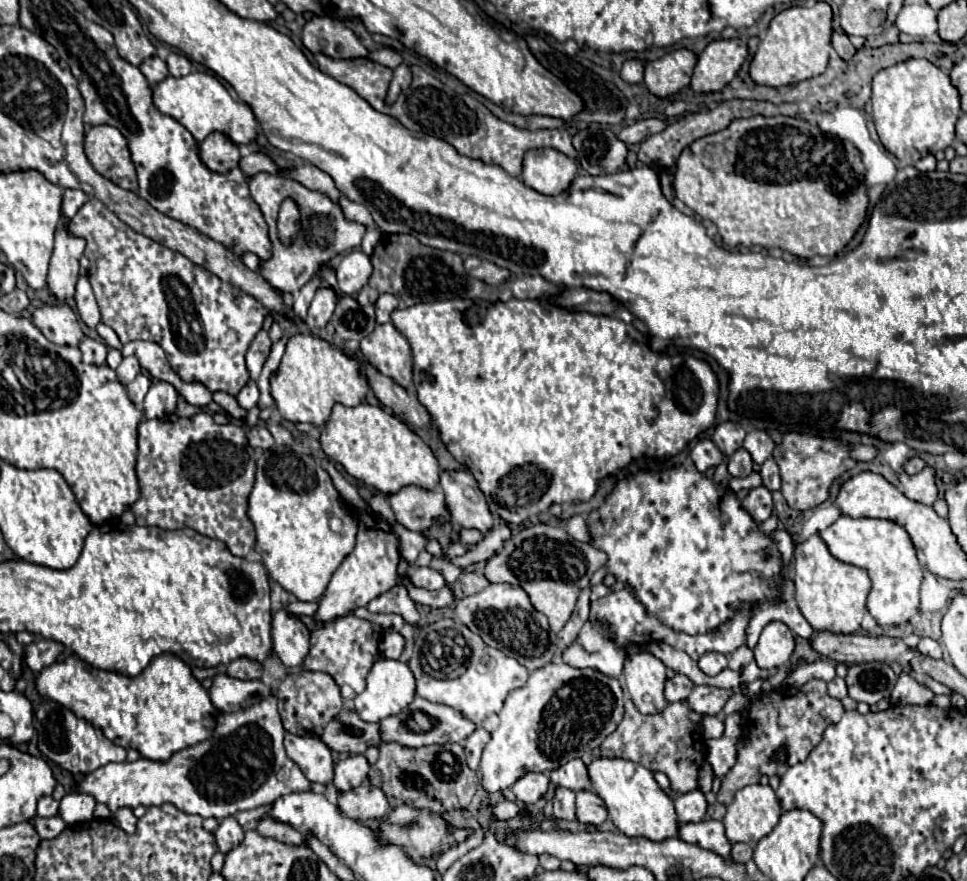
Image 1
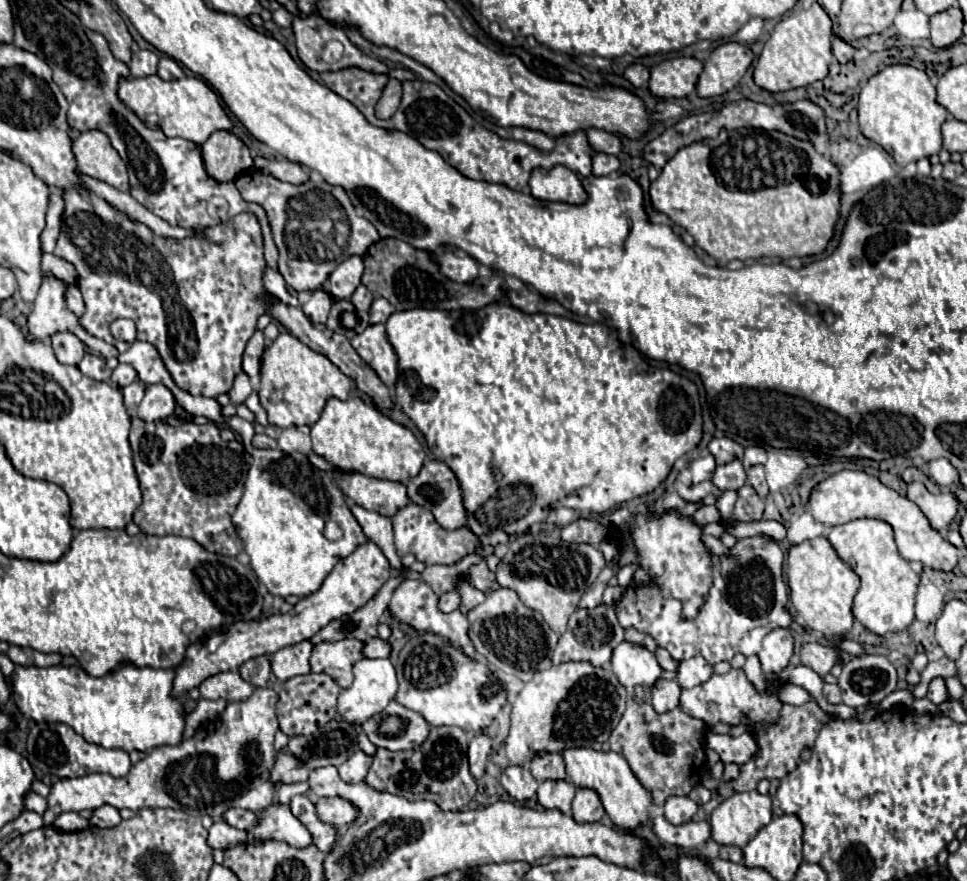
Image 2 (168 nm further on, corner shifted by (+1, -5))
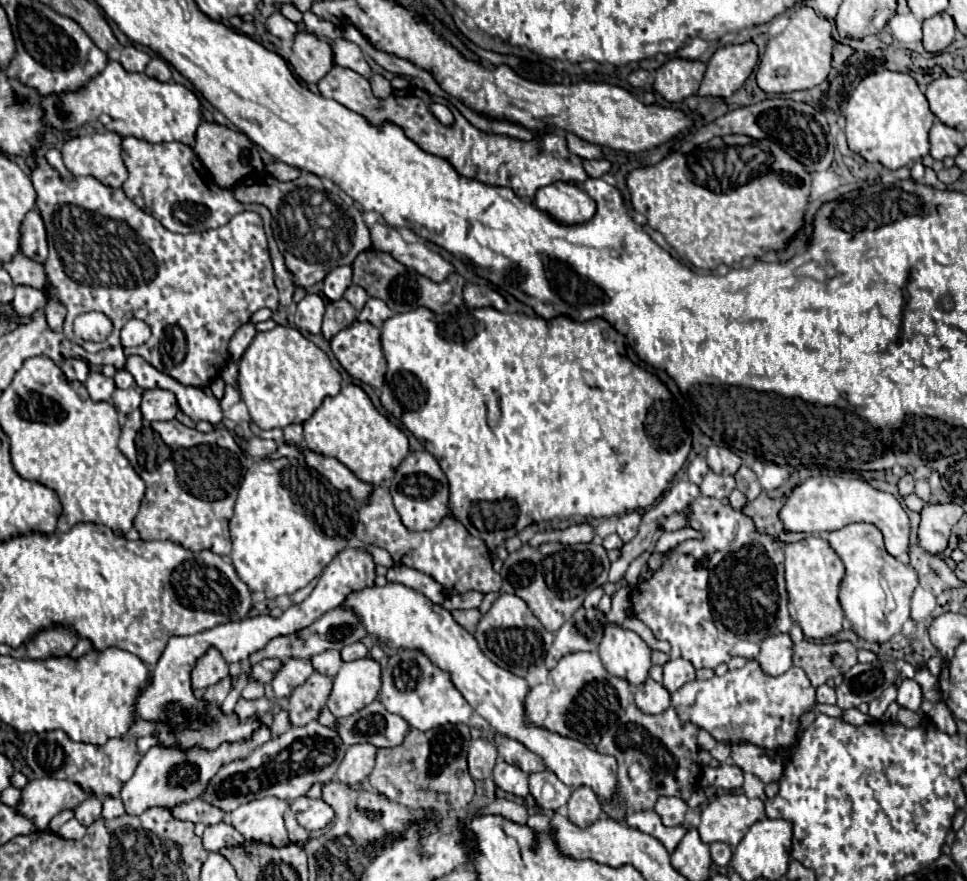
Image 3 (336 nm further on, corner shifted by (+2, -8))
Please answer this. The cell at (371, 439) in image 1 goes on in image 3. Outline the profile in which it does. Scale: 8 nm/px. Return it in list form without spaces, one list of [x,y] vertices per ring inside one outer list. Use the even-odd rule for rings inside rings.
[[[346,385],[338,395],[324,399],[324,403],[304,423],[304,441],[308,449],[336,457],[360,481],[370,485],[380,485],[392,479],[394,469],[410,453],[406,435],[378,413],[370,397],[358,385]]]

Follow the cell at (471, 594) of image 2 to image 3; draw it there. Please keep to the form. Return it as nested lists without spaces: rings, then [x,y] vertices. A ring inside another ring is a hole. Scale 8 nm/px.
[[[468,609],[468,611],[452,611],[452,617],[458,625],[462,625],[466,631],[474,633],[474,627],[478,625],[480,611],[478,609]]]

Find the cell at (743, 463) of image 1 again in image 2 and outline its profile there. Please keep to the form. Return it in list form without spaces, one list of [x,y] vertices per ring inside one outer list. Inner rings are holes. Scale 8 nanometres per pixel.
[[[733,460],[729,464],[717,466],[713,484],[721,490],[739,490],[741,486],[747,484],[747,474],[743,470],[743,464],[739,460]]]

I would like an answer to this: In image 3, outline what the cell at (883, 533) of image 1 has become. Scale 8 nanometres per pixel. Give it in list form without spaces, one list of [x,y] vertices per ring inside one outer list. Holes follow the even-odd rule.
[[[852,523],[838,531],[832,531],[828,535],[828,543],[844,563],[844,579],[840,583],[838,601],[842,605],[846,619],[852,623],[852,629],[858,633],[858,637],[862,637],[866,641],[874,641],[874,643],[884,643],[892,635],[900,633],[904,621],[910,619],[910,597],[912,597],[914,589],[918,587],[916,571],[910,565],[900,563],[896,557],[892,557],[884,549],[882,533],[870,523]]]

